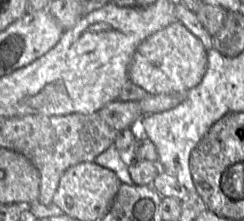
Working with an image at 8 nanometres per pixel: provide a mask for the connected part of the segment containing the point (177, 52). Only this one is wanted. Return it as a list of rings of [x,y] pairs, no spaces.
[[[180,21],[150,35],[137,47],[129,66],[129,80],[148,94],[182,94],[198,85],[207,69],[207,50]]]

